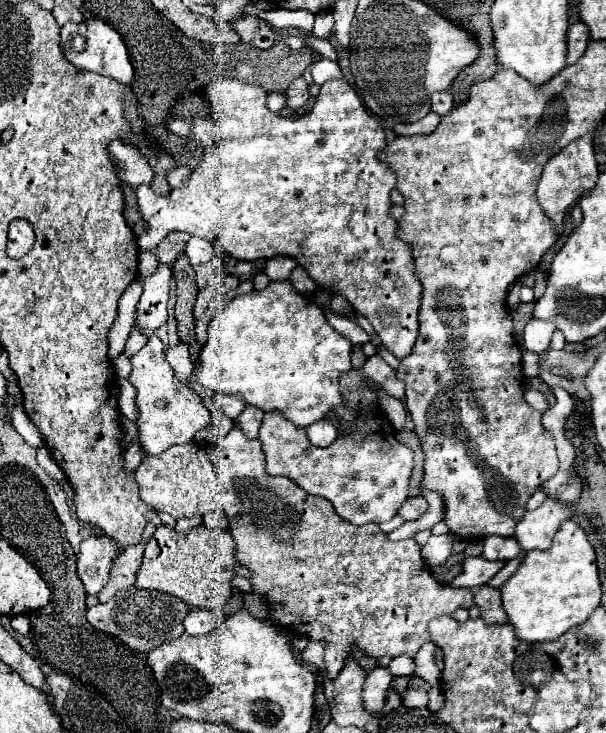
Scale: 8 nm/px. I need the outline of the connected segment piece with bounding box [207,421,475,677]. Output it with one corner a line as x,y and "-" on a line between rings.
233,421
233,429
223,437
223,441
217,447
209,447
207,449
209,459
213,463
215,473
221,477
221,481
225,483
225,499
223,499
223,509
229,517
229,533
237,545
237,561
241,565
245,565
247,569
251,569
253,577
249,579
255,593
263,593
271,605
271,619
275,619
279,625
287,625
293,627
297,635
303,635
307,639
325,639
329,643
329,649
325,651
325,665
327,665
327,673
329,677
335,677
339,673
339,667
343,667
345,659
351,655
351,645
361,647
367,655
371,657
397,657
397,655
409,655
415,657
417,649
431,641
431,633
429,633
429,621
435,617
443,617
443,615
453,615
457,609
471,609
475,605
473,601
473,591
471,589
461,589
461,587
453,587
453,585
441,585
437,583
431,573
427,563
421,557
421,547
417,545
415,539
405,539
405,541
391,541
387,537
387,533
383,533
379,529
379,525
375,523
367,523
367,525
351,525
349,521
345,521
343,517
339,517
333,509
331,503
327,503
321,497
309,495
303,489
299,489
289,477
273,477
265,471
265,453
261,449
261,441
259,439
247,439
245,433
241,431
239,423

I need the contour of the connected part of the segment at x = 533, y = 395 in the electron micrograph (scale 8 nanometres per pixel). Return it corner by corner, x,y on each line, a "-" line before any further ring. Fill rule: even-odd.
527,387
525,397
527,397
527,403
529,403
533,409
539,409
539,411
547,411
547,409
549,409
549,401
547,401
545,395
543,395
541,391
537,391
537,389

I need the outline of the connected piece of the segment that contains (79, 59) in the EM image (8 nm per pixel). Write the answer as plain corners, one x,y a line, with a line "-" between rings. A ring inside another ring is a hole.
91,19
83,23
67,23
61,27
61,47
63,55
67,57
69,63
73,63
79,71
95,71
99,75
111,77
119,83
131,83
133,81
133,65
129,61
127,47
121,39
121,35
111,29
107,23
101,19

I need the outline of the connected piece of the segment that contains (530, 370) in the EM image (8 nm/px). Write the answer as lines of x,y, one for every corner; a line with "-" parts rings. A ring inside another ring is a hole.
529,351
524,352
522,356
522,367
525,379
538,377
538,355

